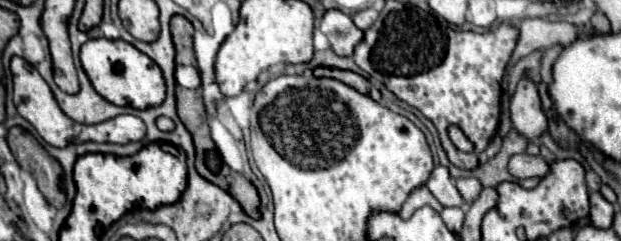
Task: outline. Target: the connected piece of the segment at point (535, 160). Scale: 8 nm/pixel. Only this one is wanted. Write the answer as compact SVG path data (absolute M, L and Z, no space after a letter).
M519 153L519 155L511 155L507 161L507 169L513 177L517 179L527 179L531 175L543 177L547 173L547 165L541 157L533 157L529 153Z

